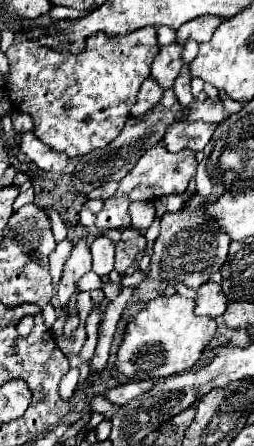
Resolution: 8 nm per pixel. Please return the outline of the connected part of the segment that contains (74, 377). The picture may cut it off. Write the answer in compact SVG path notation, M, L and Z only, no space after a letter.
M70 369L70 371L62 378L59 386L59 394L63 400L68 400L72 397L79 380L79 371Z

